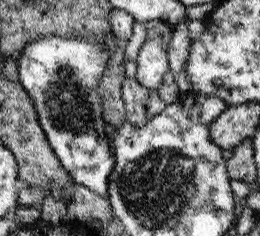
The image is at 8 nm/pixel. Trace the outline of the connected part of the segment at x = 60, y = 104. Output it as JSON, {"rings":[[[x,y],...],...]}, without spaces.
{"rings":[[[111,34],[110,38],[112,42],[96,41],[95,39],[70,39],[64,36],[40,36],[39,40],[33,41],[26,46],[22,56],[18,58],[18,73],[20,73],[20,84],[25,89],[29,96],[33,99],[33,103],[36,105],[38,116],[40,117],[42,128],[45,129],[46,136],[49,139],[49,144],[53,147],[53,151],[61,159],[61,164],[65,167],[66,171],[70,173],[73,177],[74,182],[78,184],[83,184],[86,188],[94,190],[96,194],[102,195],[109,190],[109,176],[113,172],[114,164],[116,163],[116,157],[110,152],[110,139],[108,134],[106,134],[106,124],[102,120],[102,98],[99,92],[99,84],[101,84],[101,76],[106,72],[106,66],[109,66],[110,60],[110,46],[122,46],[122,41],[120,41],[115,35]]]}

